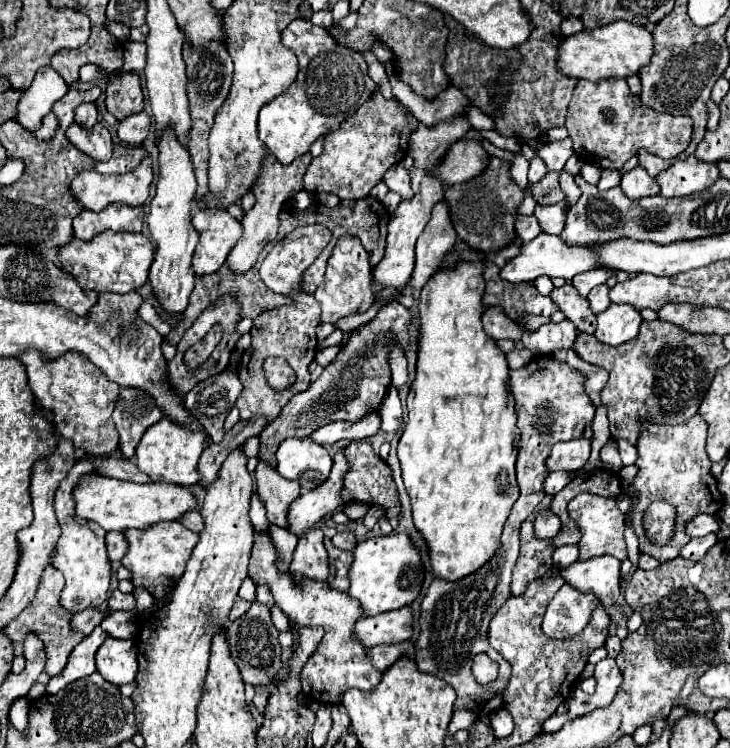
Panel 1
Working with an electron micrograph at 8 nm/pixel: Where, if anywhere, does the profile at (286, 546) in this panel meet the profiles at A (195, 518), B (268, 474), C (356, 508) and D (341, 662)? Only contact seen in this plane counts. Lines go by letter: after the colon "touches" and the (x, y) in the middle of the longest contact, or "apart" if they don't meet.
A: apart
B: touches (277, 525)
C: apart
D: touches (278, 553)

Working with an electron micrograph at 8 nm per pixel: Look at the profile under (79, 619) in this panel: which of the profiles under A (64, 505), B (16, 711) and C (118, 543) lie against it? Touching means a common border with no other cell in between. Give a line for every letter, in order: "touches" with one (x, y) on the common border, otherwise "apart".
A: touches (85, 609)
B: apart
C: apart

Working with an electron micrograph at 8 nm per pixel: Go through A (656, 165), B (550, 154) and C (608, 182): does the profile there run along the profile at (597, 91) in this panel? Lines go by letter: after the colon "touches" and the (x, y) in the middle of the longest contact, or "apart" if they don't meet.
A: touches (655, 155)
B: touches (572, 144)
C: touches (610, 169)

